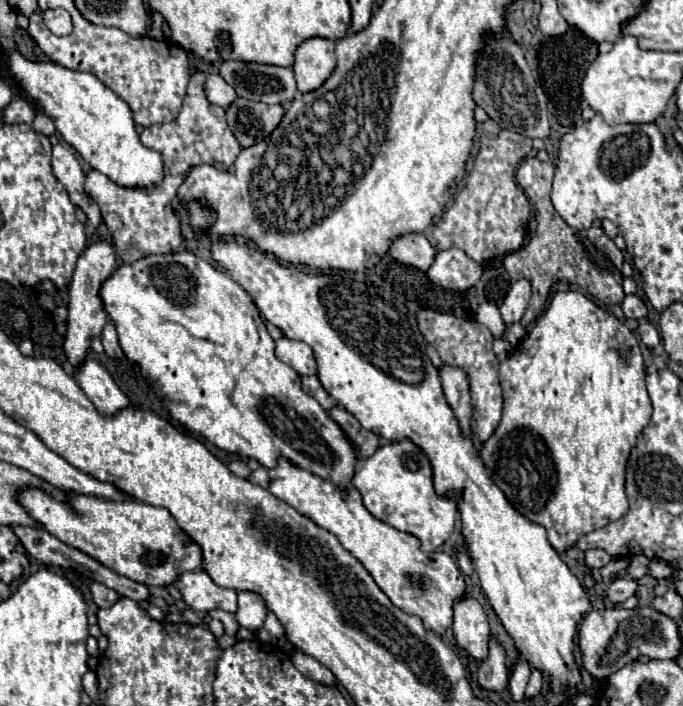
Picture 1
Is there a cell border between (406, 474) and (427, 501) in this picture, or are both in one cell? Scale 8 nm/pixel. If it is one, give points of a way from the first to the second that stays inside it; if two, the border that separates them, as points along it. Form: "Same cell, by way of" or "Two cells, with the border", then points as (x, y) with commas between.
Same cell, by way of (414, 504)

